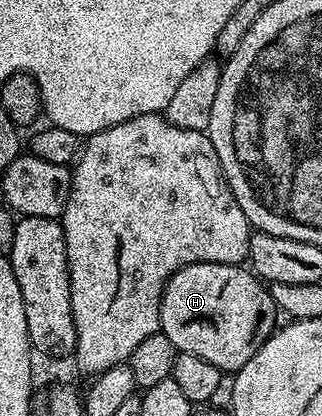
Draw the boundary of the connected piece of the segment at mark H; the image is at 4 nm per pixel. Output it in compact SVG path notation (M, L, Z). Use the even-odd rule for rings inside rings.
M185 265L166 281L162 292L160 332L172 339L179 353L200 355L226 375L244 367L279 325L280 314L269 288L242 265Z

